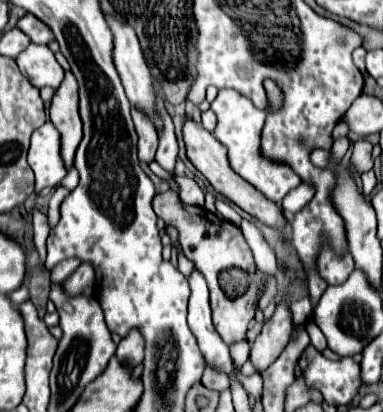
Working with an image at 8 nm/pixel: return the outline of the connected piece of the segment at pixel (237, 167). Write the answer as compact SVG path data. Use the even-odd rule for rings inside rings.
M222 89L222 91L218 91L218 97L212 101L212 111L218 117L214 137L228 149L230 167L244 181L248 181L252 187L256 187L260 193L264 193L266 199L280 203L288 191L292 191L294 187L298 187L302 183L300 177L288 165L268 161L260 155L258 149L260 149L260 131L262 131L264 119L262 119L262 111L256 109L250 99L246 99L244 95L240 95L234 89Z

